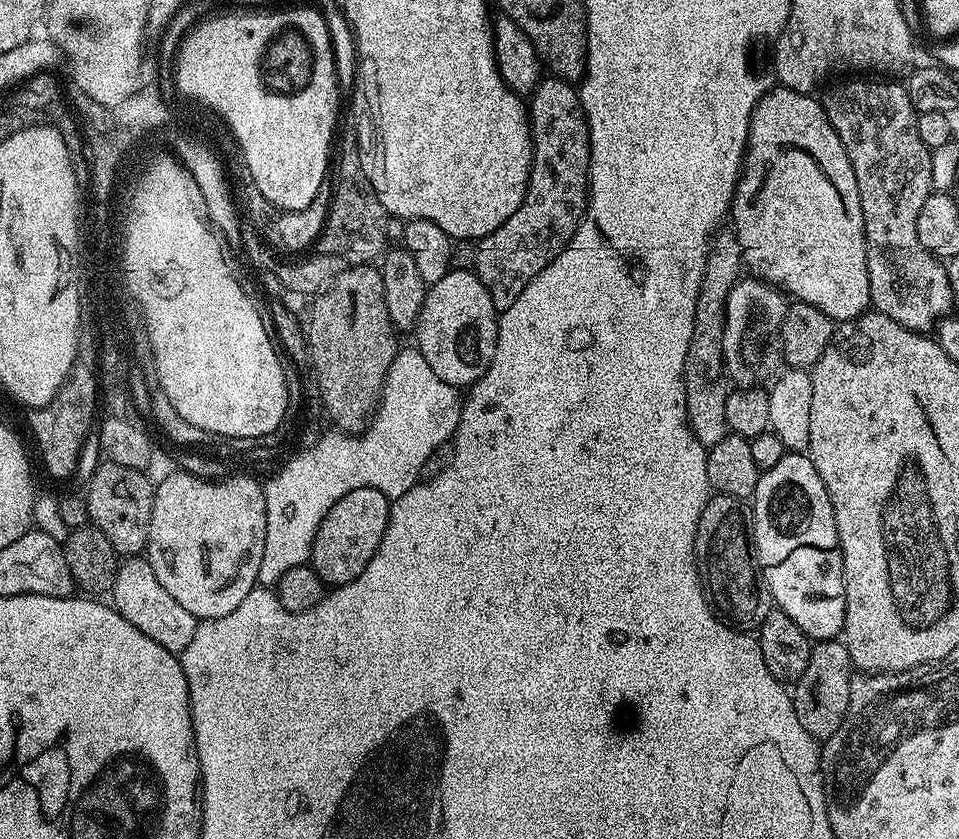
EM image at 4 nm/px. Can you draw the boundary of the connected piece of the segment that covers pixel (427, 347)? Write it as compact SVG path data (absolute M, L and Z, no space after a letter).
M453 270L427 289L414 327L414 344L442 382L471 386L482 379L494 362L499 325L494 302L475 271Z

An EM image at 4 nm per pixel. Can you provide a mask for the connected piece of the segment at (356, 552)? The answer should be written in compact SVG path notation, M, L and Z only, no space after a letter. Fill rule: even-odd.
M373 488L350 490L350 494L338 498L338 502L334 502L334 506L330 506L326 518L322 518L322 524L318 526L318 534L312 543L310 557L311 568L315 570L318 578L324 581L325 585L349 584L354 582L354 578L358 578L362 574L362 570L366 570L370 558L374 558L374 550L378 550L378 546L382 542L382 534L388 525L389 507L388 497L383 496L381 492Z

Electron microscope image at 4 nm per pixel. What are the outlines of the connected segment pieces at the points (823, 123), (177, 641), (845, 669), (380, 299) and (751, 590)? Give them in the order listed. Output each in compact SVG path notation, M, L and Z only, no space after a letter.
M783 86L765 91L756 109L752 112L752 121L748 131L748 148L744 152L744 166L740 170L740 180L736 183L736 193L732 199L730 220L733 220L734 231L740 243L740 254L753 277L759 278L766 284L783 290L789 297L795 298L801 304L809 304L822 314L826 314L834 322L856 320L869 311L872 299L870 298L870 274L868 273L868 259L866 258L866 238L864 237L864 219L860 205L860 191L858 182L854 178L854 166L850 166L850 158L834 130L830 126L830 118L826 118L823 103L815 100L815 95L807 92L795 92Z
M128 558L119 565L116 578L112 581L111 596L110 604L116 609L117 614L126 618L126 622L130 622L130 626L138 626L138 630L142 630L142 634L154 638L154 642L158 642L158 646L177 654L183 652L186 646L190 646L190 638L194 638L194 630L198 623L197 618L194 614L190 614L190 610L185 610L179 602L174 602L174 597L162 587L162 582L158 582L158 578L154 578L154 570L149 566L147 559Z
M843 639L813 643L810 662L806 662L806 670L802 670L800 677L795 680L790 695L798 722L802 722L806 734L810 734L817 742L827 742L838 726L842 726L850 706L850 682L853 675L854 665Z
M381 269L346 270L335 273L332 285L325 287L310 304L310 311L306 319L309 324L309 362L311 375L318 390L320 403L327 419L337 424L337 429L348 434L356 434L371 421L380 402L380 394L384 387L384 379L394 362L398 351L396 337L398 331L392 324L390 314L387 313L386 298L383 294L383 279Z
M716 494L698 518L696 559L704 595L727 623L741 630L759 629L762 618L774 610L774 601L758 575L752 543L752 517L735 496Z

